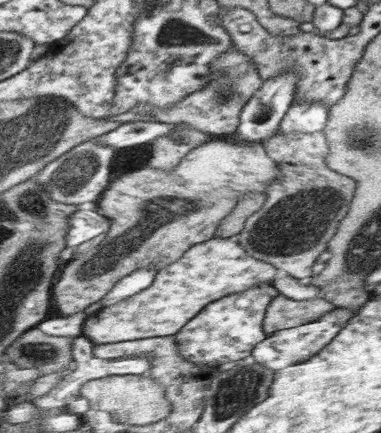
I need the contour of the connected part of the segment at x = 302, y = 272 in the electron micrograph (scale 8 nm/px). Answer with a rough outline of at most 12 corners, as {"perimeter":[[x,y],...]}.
{"perimeter":[[324,132],[272,134],[280,166],[236,241],[303,281],[356,181]]}

